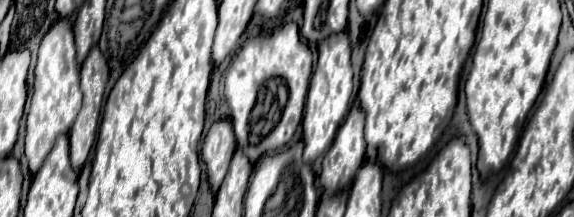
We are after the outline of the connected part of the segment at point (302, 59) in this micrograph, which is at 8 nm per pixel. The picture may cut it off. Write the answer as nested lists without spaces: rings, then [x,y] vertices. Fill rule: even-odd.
[[[293,20],[283,22],[283,26],[279,30],[275,30],[271,36],[253,36],[253,38],[249,38],[239,48],[239,52],[233,56],[231,64],[225,70],[225,96],[227,96],[229,108],[231,108],[231,120],[233,120],[237,146],[245,152],[245,156],[251,162],[255,162],[259,156],[263,156],[267,152],[273,152],[273,150],[285,146],[291,140],[293,132],[297,130],[297,126],[303,118],[303,106],[305,106],[305,96],[307,96],[307,88],[309,88],[311,70],[313,70],[311,50],[301,44],[299,28]],[[269,78],[283,78],[289,96],[287,96],[287,106],[281,110],[281,136],[277,136],[277,138],[269,136],[269,140],[259,150],[257,148],[259,144],[249,142],[249,114],[251,114],[255,102],[257,102],[259,88]]]

